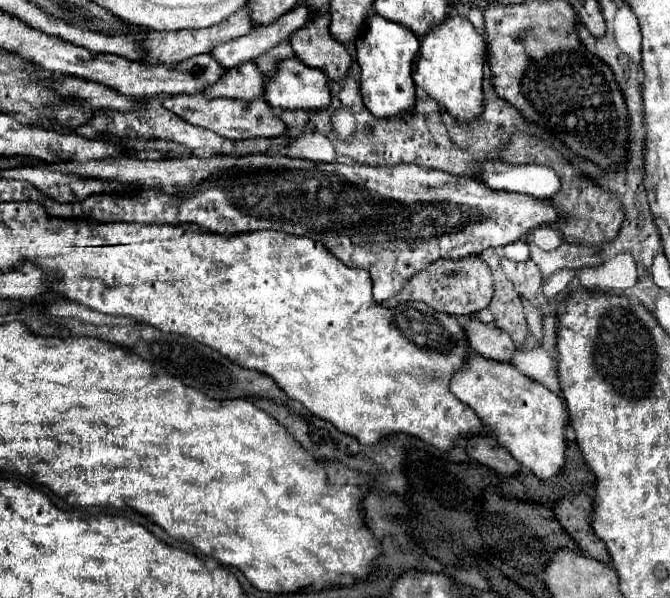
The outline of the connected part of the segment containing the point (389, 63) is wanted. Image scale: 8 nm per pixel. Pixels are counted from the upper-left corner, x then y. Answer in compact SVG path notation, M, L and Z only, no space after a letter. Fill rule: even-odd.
M372 15L372 19L368 19L366 31L356 41L356 49L356 61L362 71L360 93L368 111L380 119L388 119L402 113L414 113L416 87L412 81L412 65L420 51L418 37L400 23L392 23L380 15Z

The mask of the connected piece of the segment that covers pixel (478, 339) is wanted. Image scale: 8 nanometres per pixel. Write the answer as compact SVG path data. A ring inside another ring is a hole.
M464 317L460 321L462 321L460 325L464 327L464 335L466 335L472 351L476 351L478 355L484 355L488 359L510 361L512 351L516 347L504 331L500 331L496 325L484 323L476 317Z

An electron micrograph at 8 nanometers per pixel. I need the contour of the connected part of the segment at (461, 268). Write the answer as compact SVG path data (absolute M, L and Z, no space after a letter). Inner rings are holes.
M476 257L466 259L438 259L430 263L426 269L412 275L402 291L396 295L396 299L402 301L424 301L428 307L434 307L436 311L450 313L450 315L476 315L484 307L488 307L492 299L492 275L490 269Z

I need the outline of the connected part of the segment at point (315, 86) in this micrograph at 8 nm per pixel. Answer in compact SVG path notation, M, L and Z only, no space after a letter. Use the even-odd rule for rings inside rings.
M296 57L294 59L286 59L278 65L278 69L272 73L266 89L264 89L264 99L274 107L274 109L282 109L282 111L294 111L294 109L302 109L302 111L320 111L326 109L330 105L330 87L328 87L328 77L324 75L324 71L308 67L304 63L300 63Z

